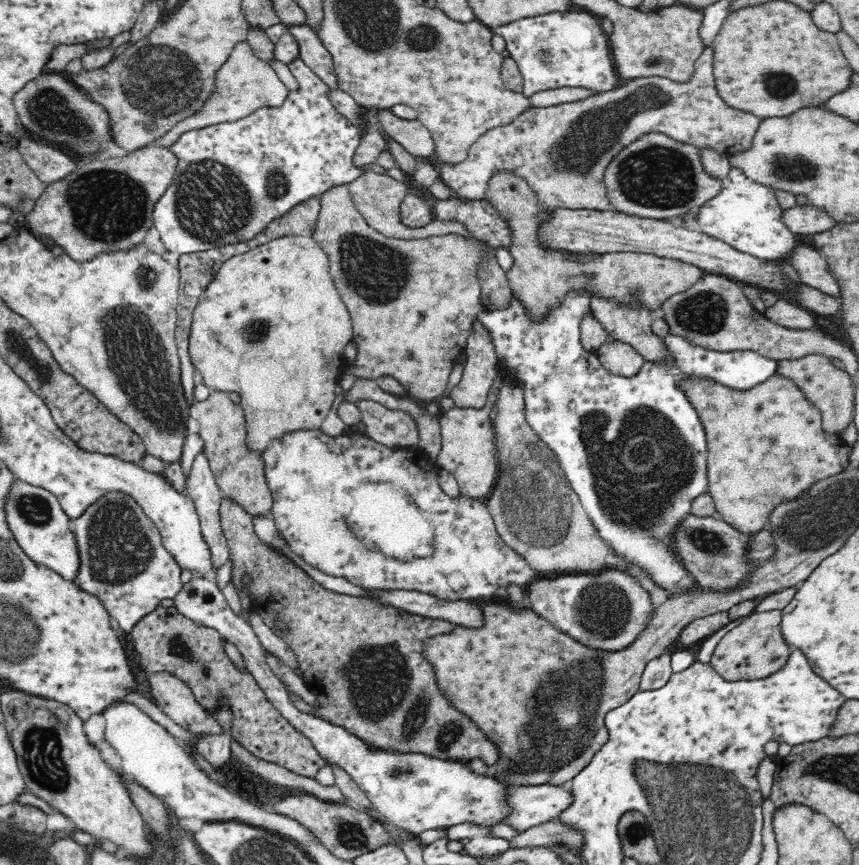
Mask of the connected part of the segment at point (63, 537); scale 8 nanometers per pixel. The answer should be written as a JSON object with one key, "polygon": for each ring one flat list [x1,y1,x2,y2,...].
{"polygon":[[14,480,6,500,6,521,17,543,34,562,48,567,64,580,76,583,80,555,76,535,70,530,70,519,51,492,21,480]]}

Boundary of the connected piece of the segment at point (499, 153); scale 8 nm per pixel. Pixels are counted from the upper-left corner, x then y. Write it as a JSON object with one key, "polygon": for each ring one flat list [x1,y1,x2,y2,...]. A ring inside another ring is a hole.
{"polygon":[[705,47,695,64,690,80,678,83,664,77,640,77,623,82,615,90,597,93,584,100,562,102,546,108,527,108,510,124,492,128,480,135,469,148,466,160,460,164,444,164,432,152,432,162,440,173,440,179,447,184,453,195,464,199,485,198,490,177,499,170,512,169,534,189,538,201,553,209,605,211,612,206,607,198,603,183,604,169,627,144,649,132,662,132,676,141,692,144,698,148,711,148,727,157,736,151,750,148,754,135,761,123,754,113,736,109,726,104,719,96,713,75,714,51]]}

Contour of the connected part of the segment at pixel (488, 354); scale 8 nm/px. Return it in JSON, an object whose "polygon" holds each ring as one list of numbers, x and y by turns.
{"polygon":[[476,320,472,324,464,350,467,355,464,373,449,394,458,408,482,408,486,404,491,384,501,368,492,339,482,322]]}

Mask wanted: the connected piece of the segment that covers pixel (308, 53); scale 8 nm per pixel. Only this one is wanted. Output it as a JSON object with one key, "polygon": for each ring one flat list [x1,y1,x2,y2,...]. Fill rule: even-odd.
{"polygon":[[306,24,286,26,285,32,294,35,298,41,299,58,318,75,330,89,338,89,338,75,334,71,334,59,322,44,314,29]]}

